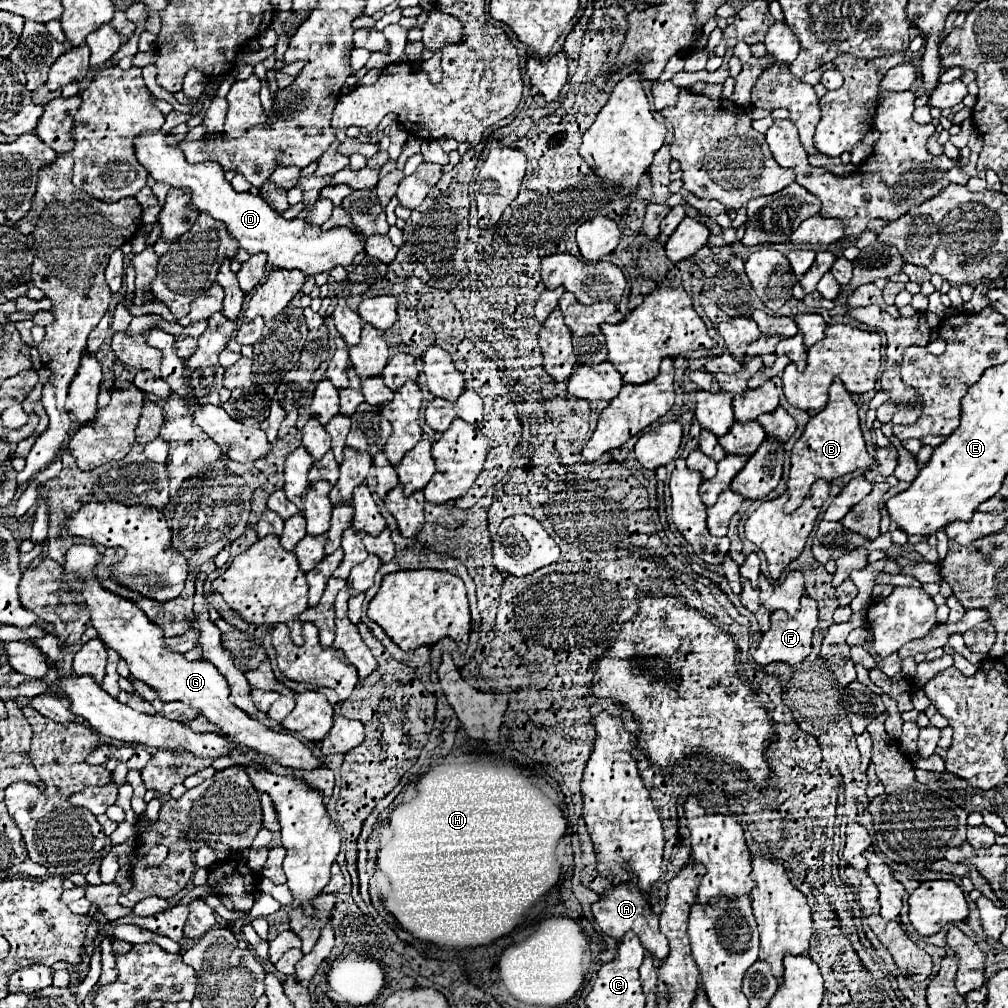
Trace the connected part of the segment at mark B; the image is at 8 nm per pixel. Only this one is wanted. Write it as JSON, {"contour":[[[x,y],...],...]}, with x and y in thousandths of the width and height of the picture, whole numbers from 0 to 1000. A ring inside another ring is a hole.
{"contour":[[[826,377],[822,385],[822,399],[820,403],[811,409],[799,423],[799,429],[787,442],[787,452],[785,452],[785,468],[781,476],[781,490],[783,496],[779,500],[779,508],[787,508],[789,504],[795,502],[799,496],[805,480],[811,474],[818,474],[820,478],[846,468],[850,464],[862,464],[866,462],[866,452],[858,444],[858,437],[852,425],[852,415],[850,415],[850,401],[846,399],[844,391],[838,387],[834,377]]]}

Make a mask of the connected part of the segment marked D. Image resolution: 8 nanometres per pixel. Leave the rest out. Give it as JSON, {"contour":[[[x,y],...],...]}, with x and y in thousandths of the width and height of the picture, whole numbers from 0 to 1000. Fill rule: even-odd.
{"contour":[[[160,129],[136,135],[136,159],[156,181],[164,181],[180,188],[189,188],[188,204],[191,208],[207,212],[209,216],[221,220],[225,224],[225,230],[237,240],[239,246],[243,246],[247,252],[263,250],[265,260],[275,266],[295,266],[303,272],[326,270],[332,264],[346,264],[350,256],[362,246],[362,236],[342,224],[318,228],[316,224],[307,224],[297,216],[283,218],[259,194],[233,190],[225,181],[219,163],[188,163],[178,147],[168,147],[168,143],[164,143],[164,131]]]}

